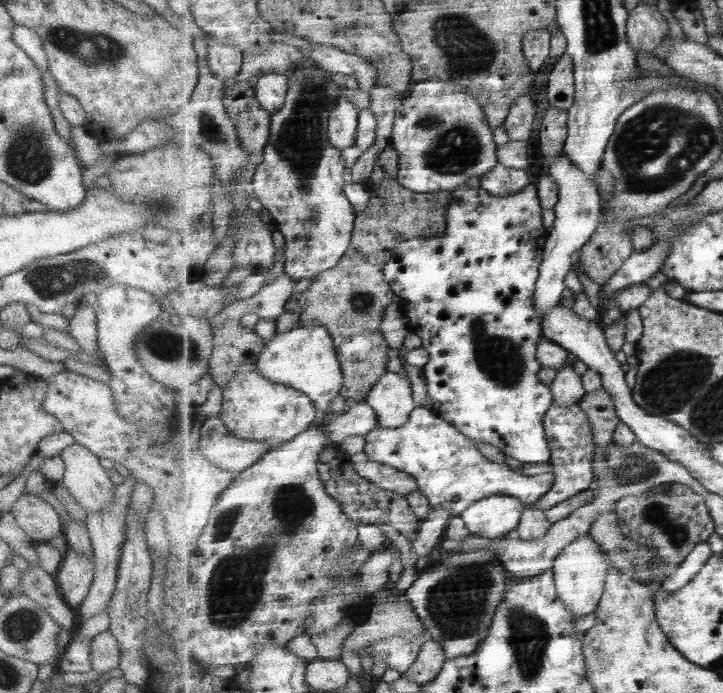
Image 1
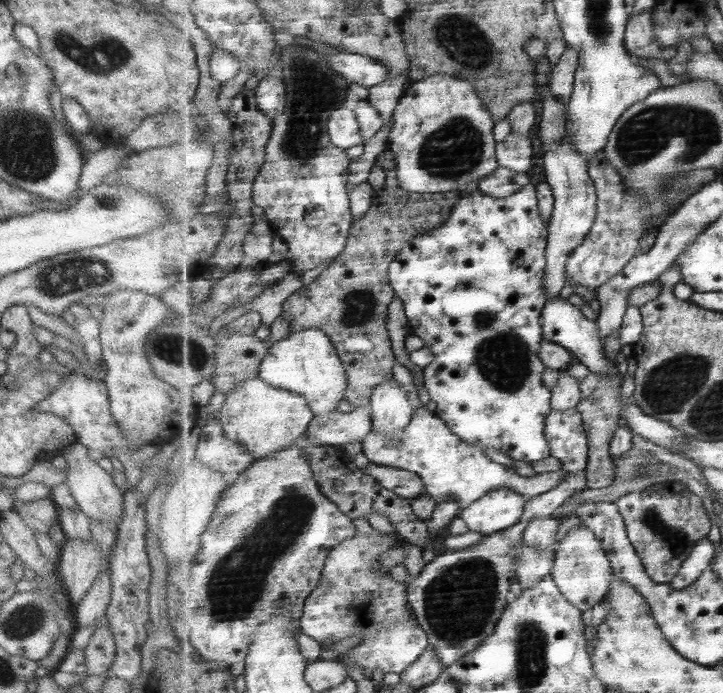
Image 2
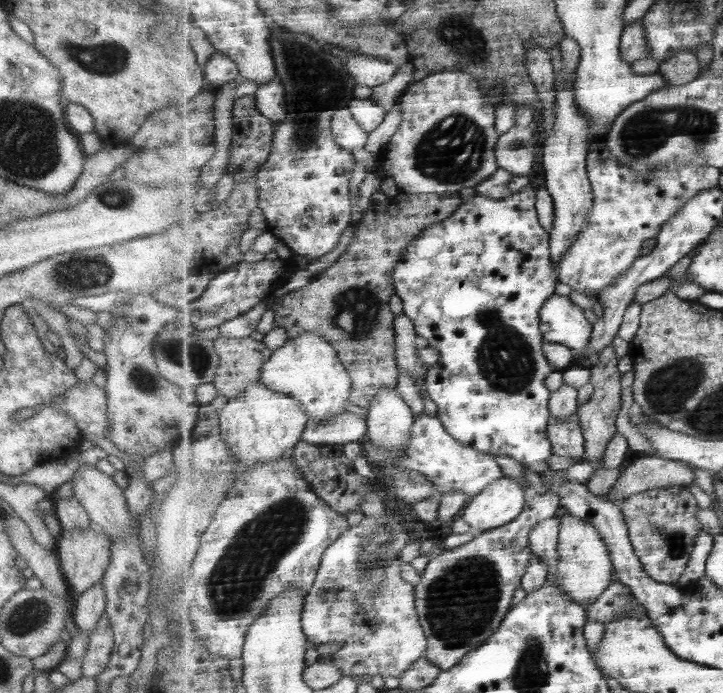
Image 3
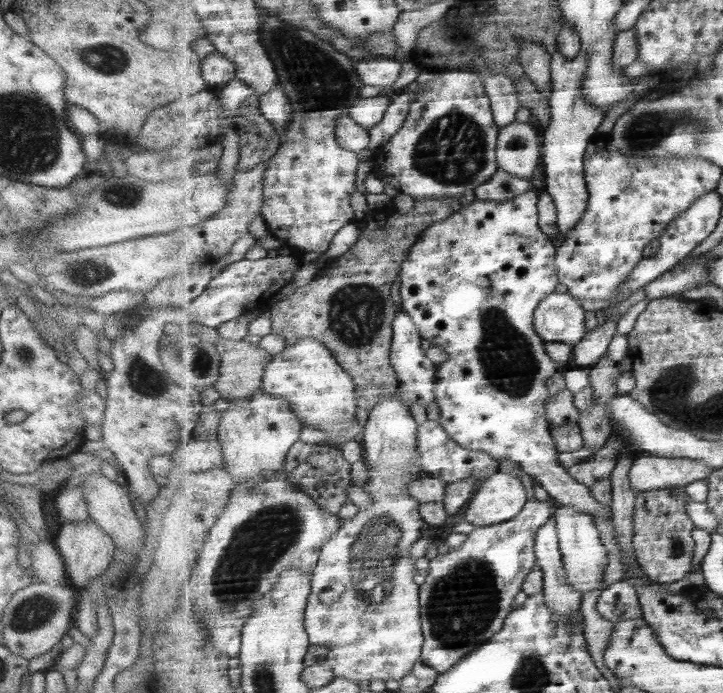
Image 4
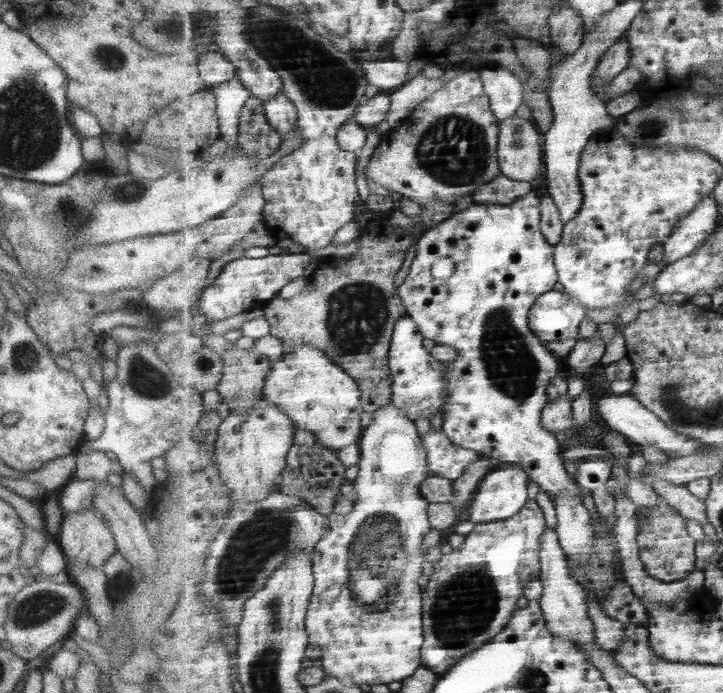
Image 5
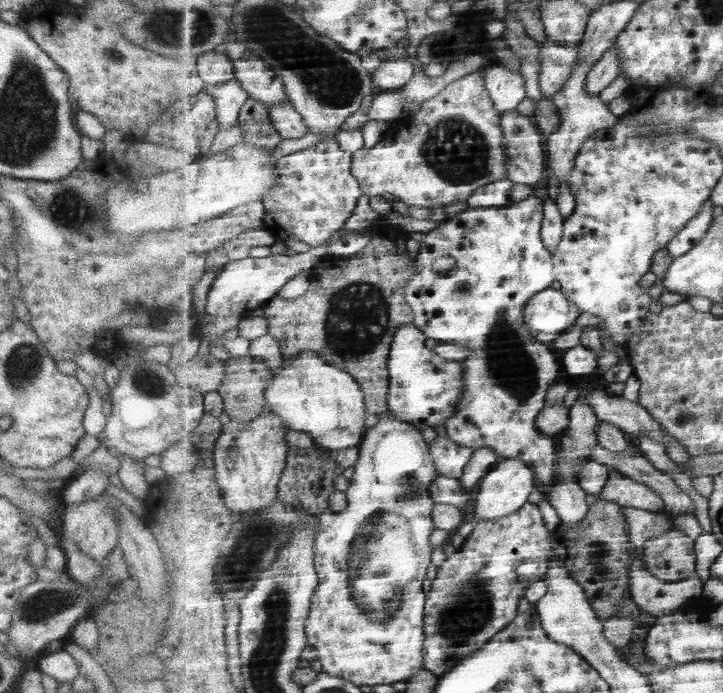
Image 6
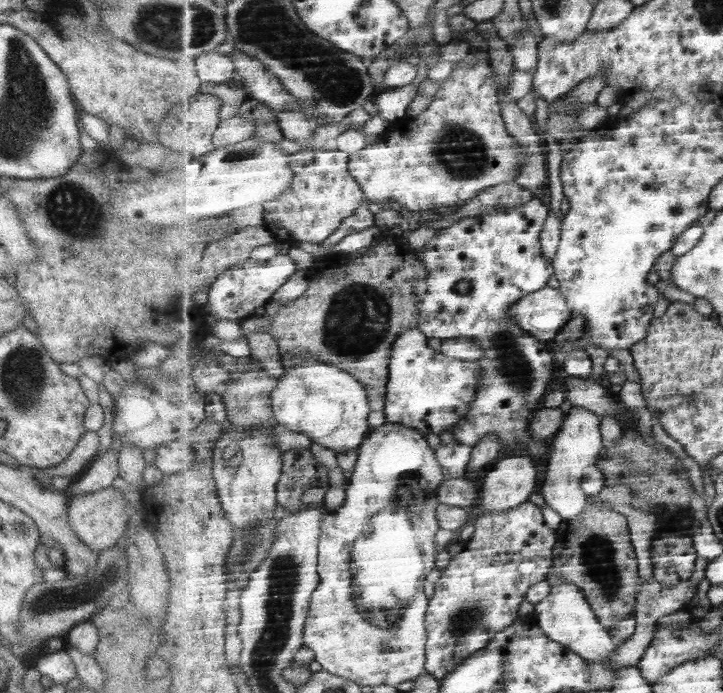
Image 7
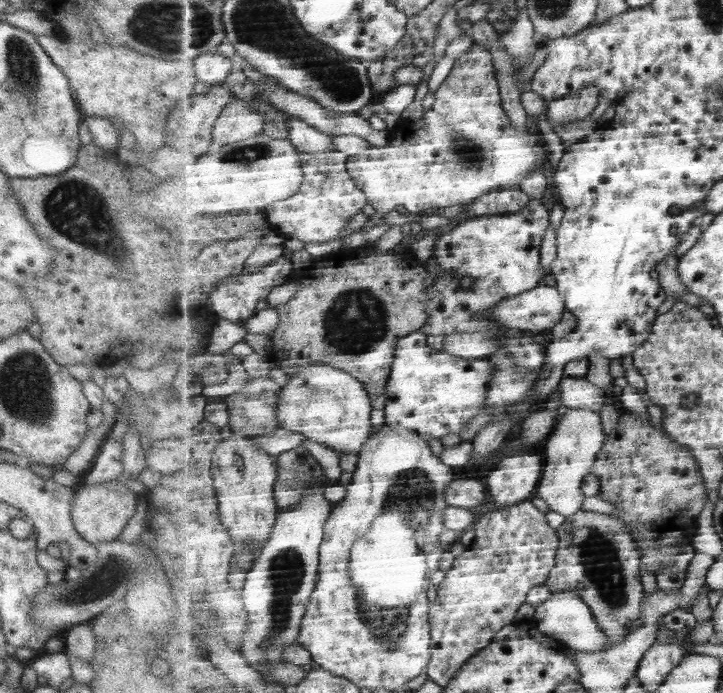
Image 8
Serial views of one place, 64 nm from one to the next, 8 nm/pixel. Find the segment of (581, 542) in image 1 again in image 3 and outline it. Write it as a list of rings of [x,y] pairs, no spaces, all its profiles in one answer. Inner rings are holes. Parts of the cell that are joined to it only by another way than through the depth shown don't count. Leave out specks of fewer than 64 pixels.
[[[567,510],[561,511],[559,517],[561,521],[557,552],[560,564],[559,584],[571,598],[575,598],[575,603],[589,608],[614,582],[611,580],[614,564],[607,550],[608,544],[604,541],[599,529],[592,525],[589,519],[576,517]]]

